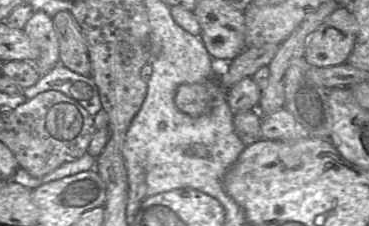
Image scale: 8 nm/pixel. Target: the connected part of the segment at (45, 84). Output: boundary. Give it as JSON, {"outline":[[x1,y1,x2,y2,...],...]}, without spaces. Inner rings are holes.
{"outline":[[57,64,48,74,41,76,39,81,22,92,27,100,31,100,46,91,59,91,77,101,91,116,102,110,98,88,91,77,82,76]]}

